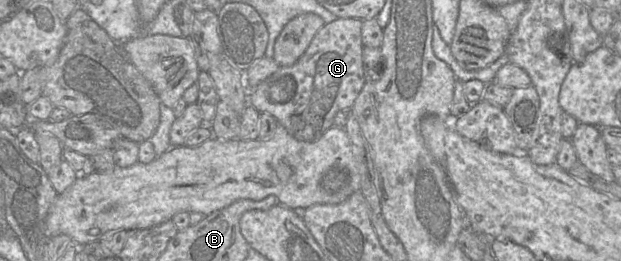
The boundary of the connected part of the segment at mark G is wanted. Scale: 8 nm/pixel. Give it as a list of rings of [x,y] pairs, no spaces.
[[[337,19],[325,24],[303,55],[291,66],[281,66],[267,79],[249,90],[250,106],[273,115],[292,136],[304,142],[316,141],[334,126],[340,111],[351,110],[366,84],[363,66],[363,21]]]

